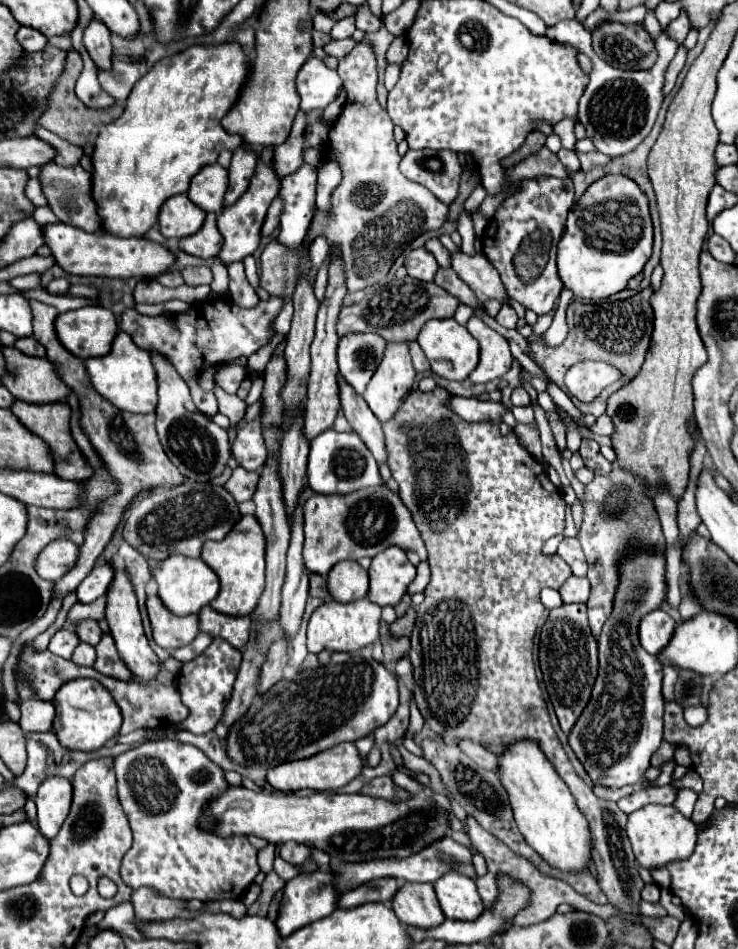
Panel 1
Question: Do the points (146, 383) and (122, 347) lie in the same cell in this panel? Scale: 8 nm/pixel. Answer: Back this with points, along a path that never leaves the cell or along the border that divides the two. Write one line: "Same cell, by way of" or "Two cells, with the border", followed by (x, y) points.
Same cell, by way of (145, 361)

